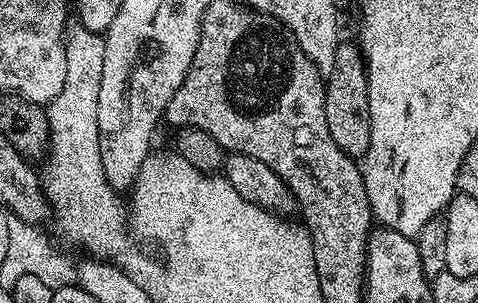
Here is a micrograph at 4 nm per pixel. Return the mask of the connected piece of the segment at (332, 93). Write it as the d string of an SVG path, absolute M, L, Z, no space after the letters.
M338 42L335 49L333 67L327 72L325 85L325 112L327 129L343 153L352 159L360 160L369 151L371 141L371 101L369 100L369 73L365 65L365 56L356 42Z

